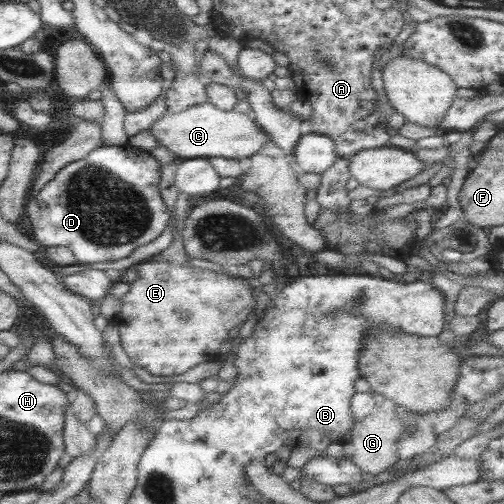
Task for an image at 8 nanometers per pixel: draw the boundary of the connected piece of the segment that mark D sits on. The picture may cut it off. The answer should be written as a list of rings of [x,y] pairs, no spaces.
[[[102,146],[62,168],[46,187],[31,198],[24,212],[32,226],[34,241],[44,247],[64,246],[75,257],[77,264],[93,264],[117,261],[129,257],[136,248],[152,242],[160,236],[168,224],[170,215],[159,192],[161,164],[140,148]]]

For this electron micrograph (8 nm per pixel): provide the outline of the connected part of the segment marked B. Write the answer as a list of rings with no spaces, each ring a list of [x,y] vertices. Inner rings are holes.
[[[365,273],[353,275],[309,275],[299,278],[298,275],[291,274],[281,281],[278,294],[269,302],[264,315],[259,318],[252,335],[246,337],[236,348],[235,359],[232,363],[236,367],[237,377],[234,378],[232,388],[226,393],[221,392],[222,396],[220,396],[218,402],[207,407],[202,405],[198,415],[188,420],[190,428],[200,440],[222,452],[231,454],[234,460],[243,467],[255,458],[272,459],[272,456],[280,448],[288,448],[288,450],[292,451],[295,448],[304,447],[309,448],[311,452],[315,452],[316,457],[326,456],[326,448],[330,444],[334,444],[334,442],[343,443],[344,435],[355,425],[355,418],[350,410],[350,399],[357,394],[354,384],[361,377],[358,363],[361,350],[363,349],[363,340],[365,340],[367,332],[371,328],[377,328],[377,326],[382,324],[414,336],[439,337],[439,334],[444,331],[442,327],[444,326],[444,307],[444,293],[434,286],[432,282],[426,283],[417,277],[414,280],[410,279],[408,283],[401,283],[385,279],[377,274],[369,275]]]

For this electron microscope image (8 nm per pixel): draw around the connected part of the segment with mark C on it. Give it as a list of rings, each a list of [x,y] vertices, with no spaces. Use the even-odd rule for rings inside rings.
[[[208,102],[186,108],[172,114],[165,112],[148,128],[160,147],[167,148],[172,154],[184,159],[226,158],[232,160],[248,159],[260,152],[270,137],[262,133],[253,116],[240,112],[222,111]]]

